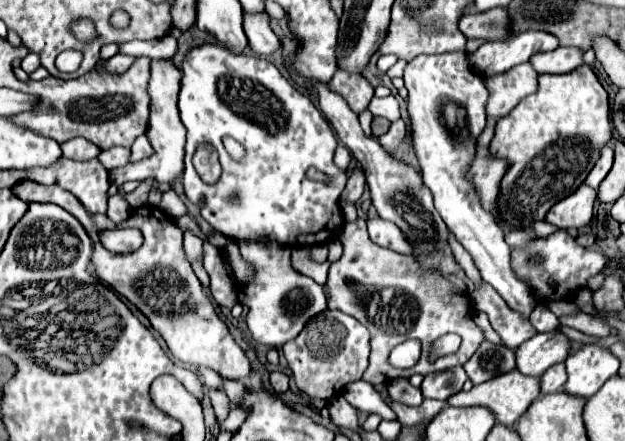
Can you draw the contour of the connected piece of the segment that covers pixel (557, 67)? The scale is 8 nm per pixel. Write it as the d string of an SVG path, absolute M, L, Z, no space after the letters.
M557 47L555 51L535 53L529 63L537 73L567 73L583 65L583 51L577 47Z

